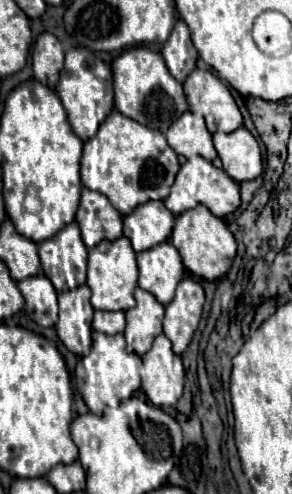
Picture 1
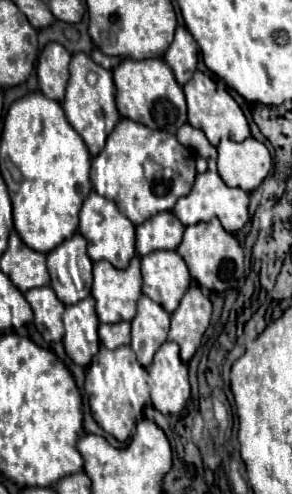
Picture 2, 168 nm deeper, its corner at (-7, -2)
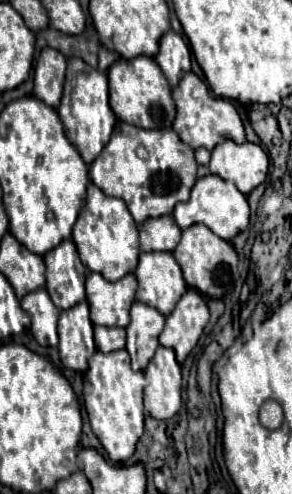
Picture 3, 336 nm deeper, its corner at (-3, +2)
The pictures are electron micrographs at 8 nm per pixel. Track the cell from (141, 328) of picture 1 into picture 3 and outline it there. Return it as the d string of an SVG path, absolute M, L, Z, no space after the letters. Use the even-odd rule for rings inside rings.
M135 301L131 307L131 323L127 325L127 351L131 355L131 367L143 371L159 347L159 331L163 331L165 317L153 307Z

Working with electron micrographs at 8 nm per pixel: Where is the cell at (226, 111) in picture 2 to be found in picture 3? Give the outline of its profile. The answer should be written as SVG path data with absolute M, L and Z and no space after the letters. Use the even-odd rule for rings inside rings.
M189 71L181 79L179 87L173 89L173 99L177 105L177 117L173 121L173 131L191 149L205 147L211 151L215 145L223 143L225 139L233 139L235 143L245 141L245 129L243 129L243 123L241 123L237 109L231 105L231 101L227 101L223 97L215 97L209 91L209 87L193 71Z

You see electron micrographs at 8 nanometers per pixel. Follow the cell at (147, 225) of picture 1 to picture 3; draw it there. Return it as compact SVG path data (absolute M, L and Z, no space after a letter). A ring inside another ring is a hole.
M171 215L147 219L139 225L141 251L173 251L181 239L181 229Z

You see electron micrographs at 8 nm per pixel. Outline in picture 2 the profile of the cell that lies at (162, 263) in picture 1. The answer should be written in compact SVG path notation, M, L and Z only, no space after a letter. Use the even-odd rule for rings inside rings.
M155 251L141 257L141 271L143 295L159 303L167 313L173 313L191 283L181 255L177 251Z

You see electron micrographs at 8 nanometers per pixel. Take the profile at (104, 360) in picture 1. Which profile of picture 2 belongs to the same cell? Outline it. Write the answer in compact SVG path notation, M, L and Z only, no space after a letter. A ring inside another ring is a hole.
M101 347L91 361L91 367L87 367L85 391L87 391L89 407L93 411L93 419L97 421L97 425L107 435L125 443L135 431L135 423L143 415L143 407L149 403L147 371L137 363L131 347L117 347L113 351L109 351L107 347Z

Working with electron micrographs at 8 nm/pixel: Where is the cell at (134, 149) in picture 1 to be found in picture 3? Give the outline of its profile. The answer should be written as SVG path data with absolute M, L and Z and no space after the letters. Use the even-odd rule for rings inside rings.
M119 121L111 143L89 165L89 177L105 195L123 199L133 219L141 223L149 217L171 215L175 203L189 199L189 191L197 179L197 161L193 149L173 129L141 129Z

